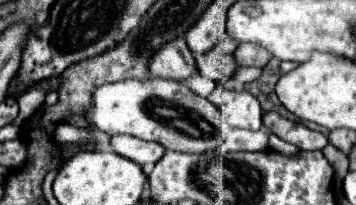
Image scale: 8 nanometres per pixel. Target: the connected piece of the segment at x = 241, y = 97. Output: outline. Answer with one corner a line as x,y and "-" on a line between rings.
216,85
210,101
220,109
228,125
258,131
262,127
262,107
258,99
248,91
230,91

